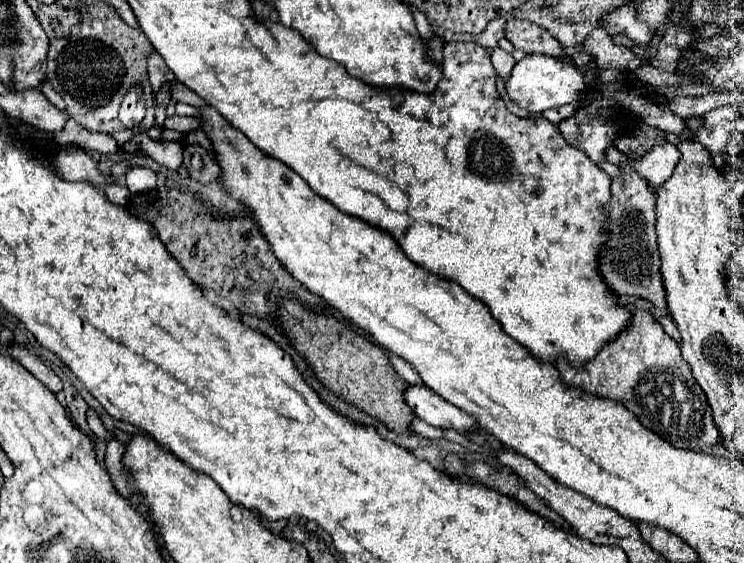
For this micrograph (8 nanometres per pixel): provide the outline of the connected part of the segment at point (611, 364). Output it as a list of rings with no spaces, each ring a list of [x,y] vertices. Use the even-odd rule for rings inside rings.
[[[625,304],[625,308],[631,314],[631,324],[619,332],[617,338],[601,346],[597,356],[585,362],[583,368],[573,368],[565,358],[555,362],[563,382],[579,386],[589,394],[621,402],[645,428],[675,448],[697,450],[701,446],[717,444],[719,430],[711,418],[705,392],[695,382],[689,364],[683,360],[679,344],[665,334],[649,310],[641,310],[635,304]]]

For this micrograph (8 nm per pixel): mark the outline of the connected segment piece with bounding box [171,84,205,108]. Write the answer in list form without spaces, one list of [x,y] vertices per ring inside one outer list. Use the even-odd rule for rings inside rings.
[[[173,84],[171,100],[175,100],[175,102],[185,102],[185,104],[191,104],[191,106],[195,106],[195,108],[203,108],[203,106],[205,106],[205,102],[203,102],[195,92],[191,92],[189,88],[185,88],[183,84]]]

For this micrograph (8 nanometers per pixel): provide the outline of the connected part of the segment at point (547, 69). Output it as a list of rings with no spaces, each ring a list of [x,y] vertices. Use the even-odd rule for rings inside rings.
[[[529,54],[521,62],[515,64],[511,78],[505,84],[509,98],[525,108],[531,114],[541,114],[549,108],[559,108],[569,102],[577,102],[583,94],[583,76],[581,72],[567,60],[545,56],[545,54]]]

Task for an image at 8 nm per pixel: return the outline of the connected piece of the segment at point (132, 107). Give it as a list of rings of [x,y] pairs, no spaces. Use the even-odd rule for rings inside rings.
[[[129,88],[119,108],[119,120],[125,128],[135,128],[137,124],[141,124],[143,118],[145,118],[145,100],[141,96],[141,88]]]

